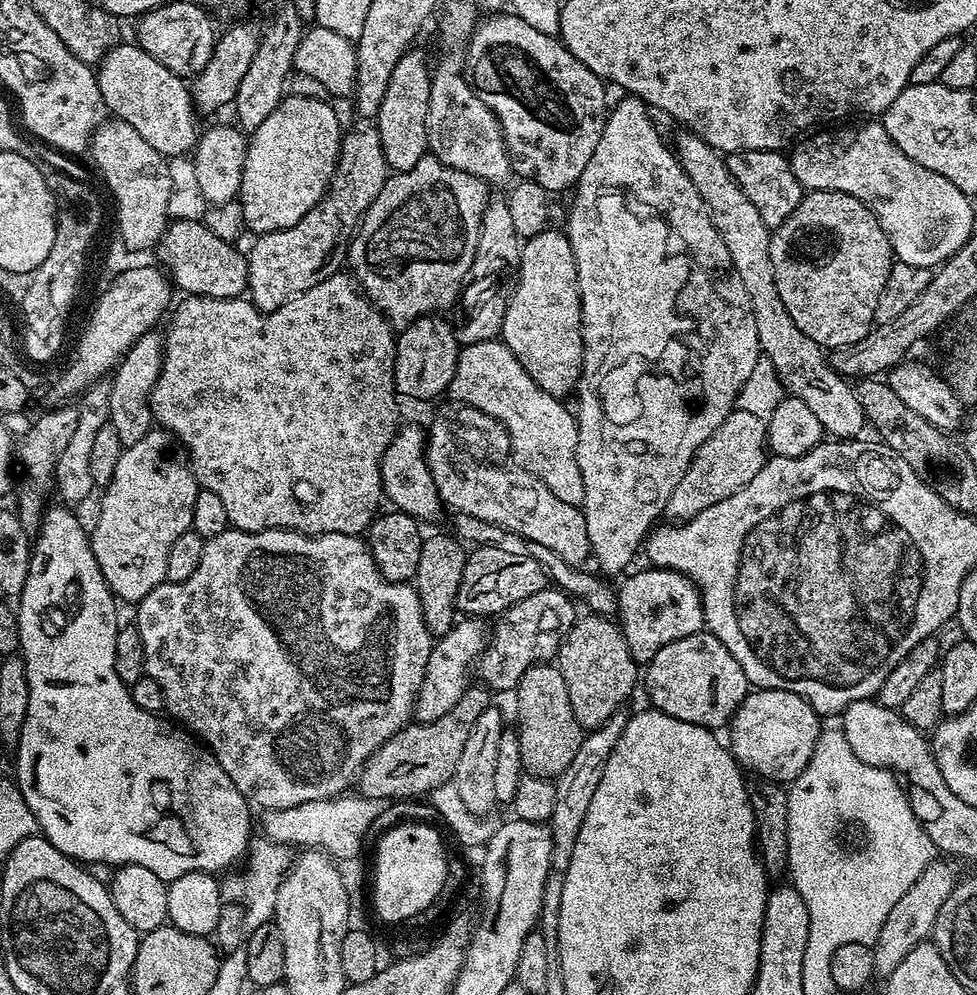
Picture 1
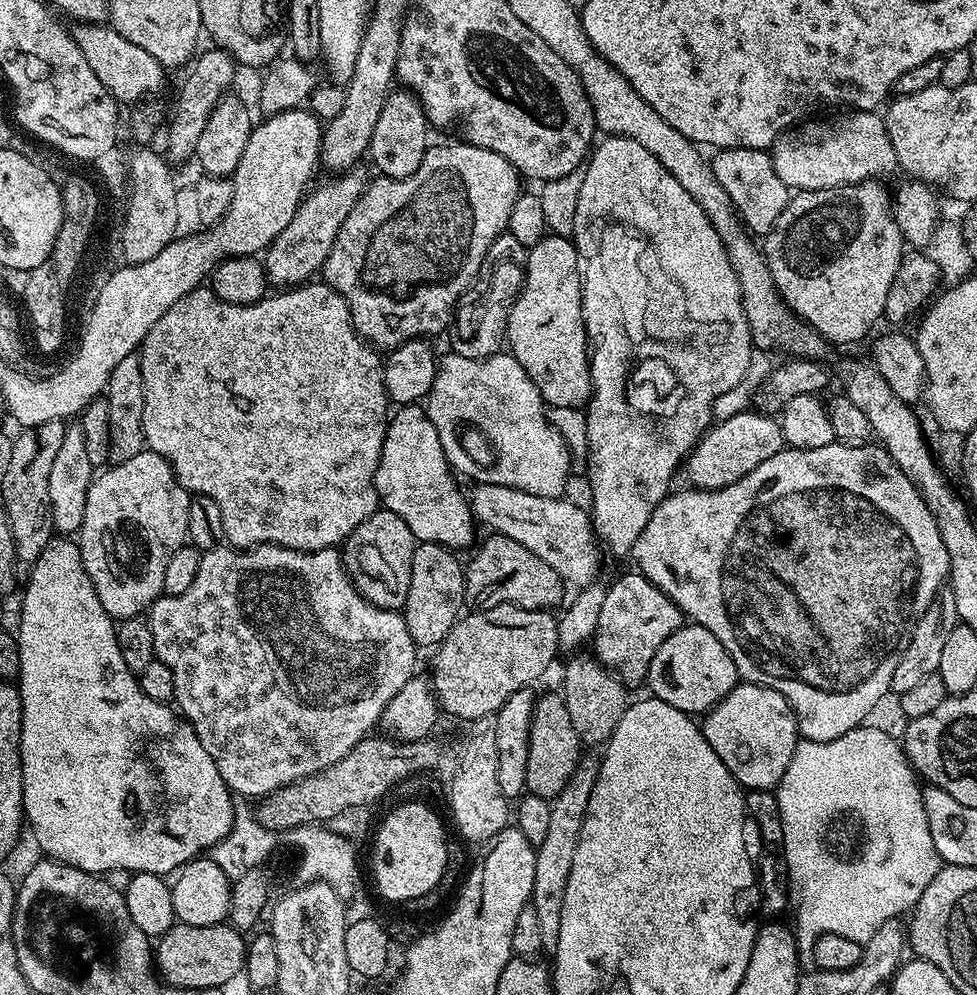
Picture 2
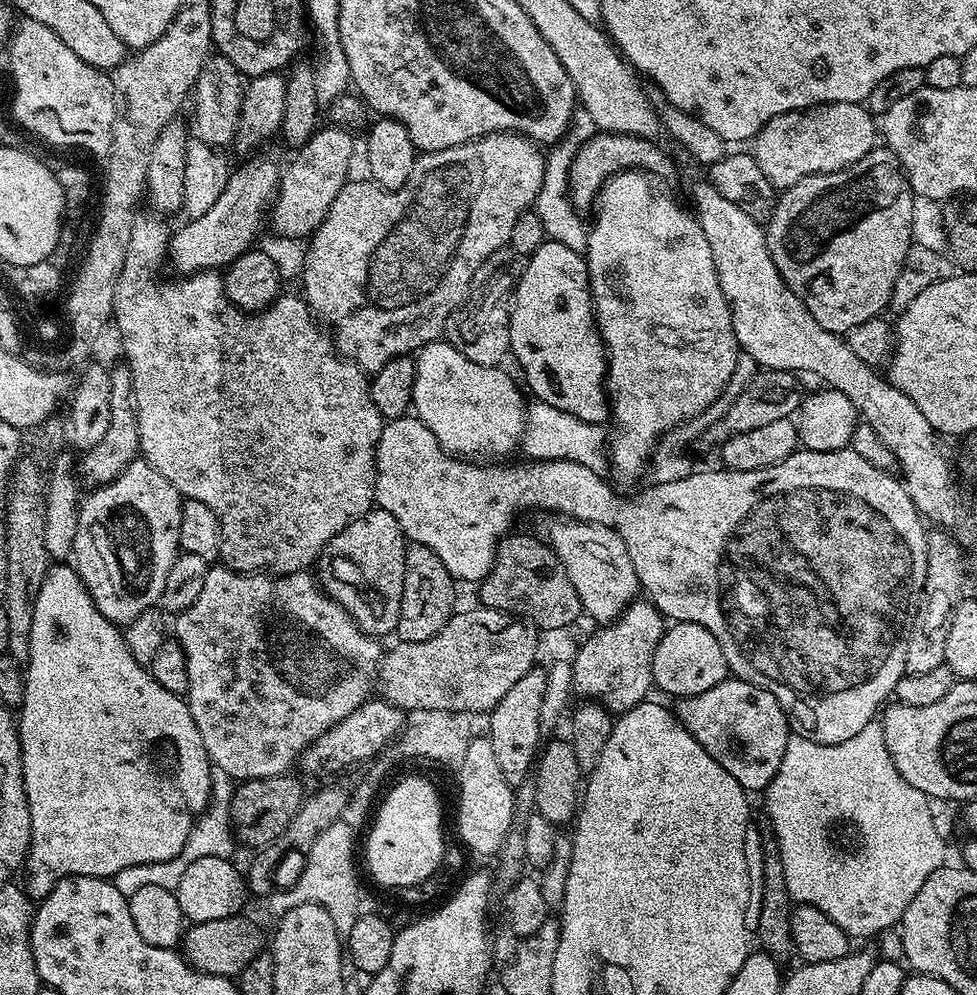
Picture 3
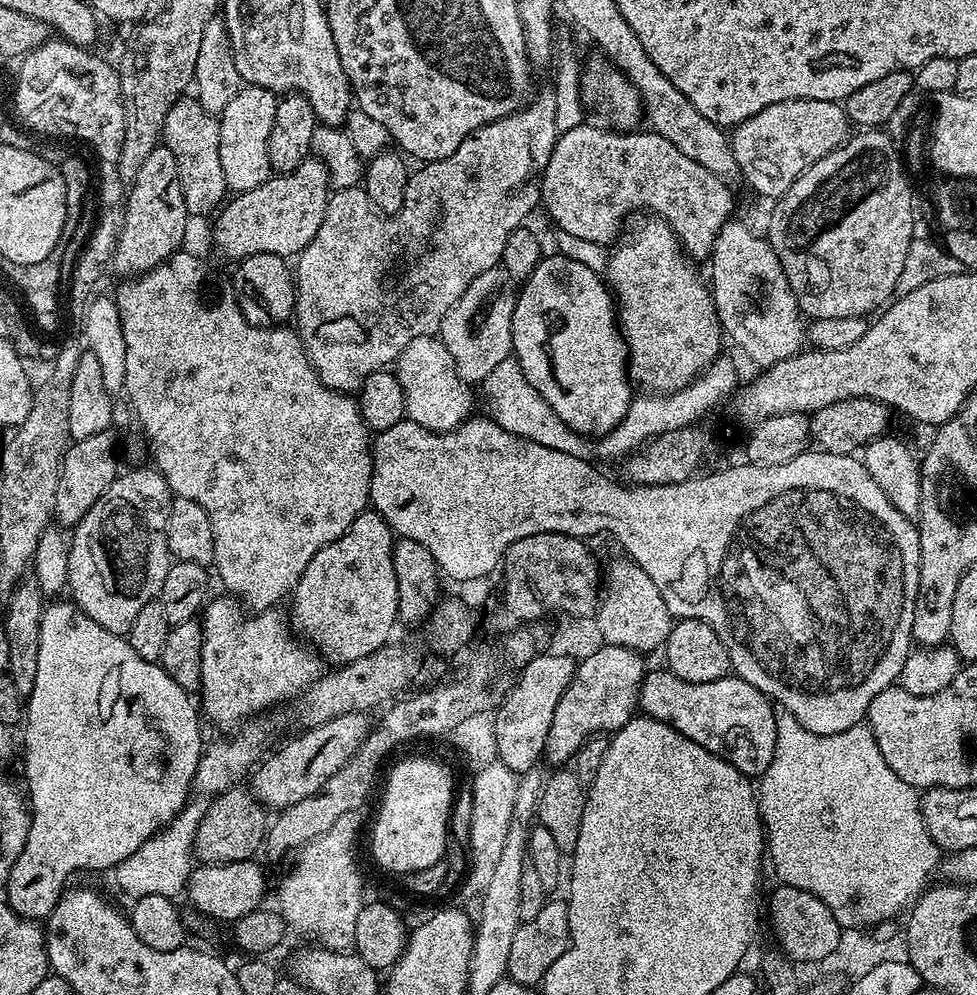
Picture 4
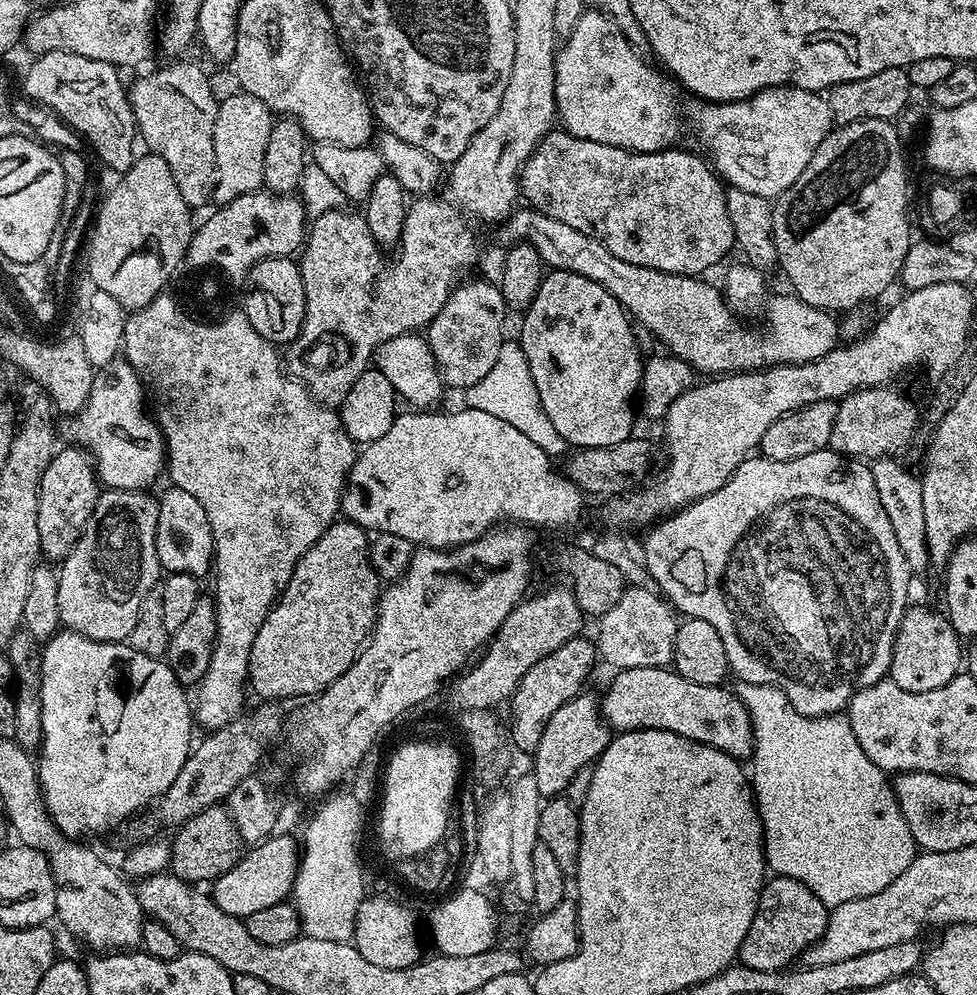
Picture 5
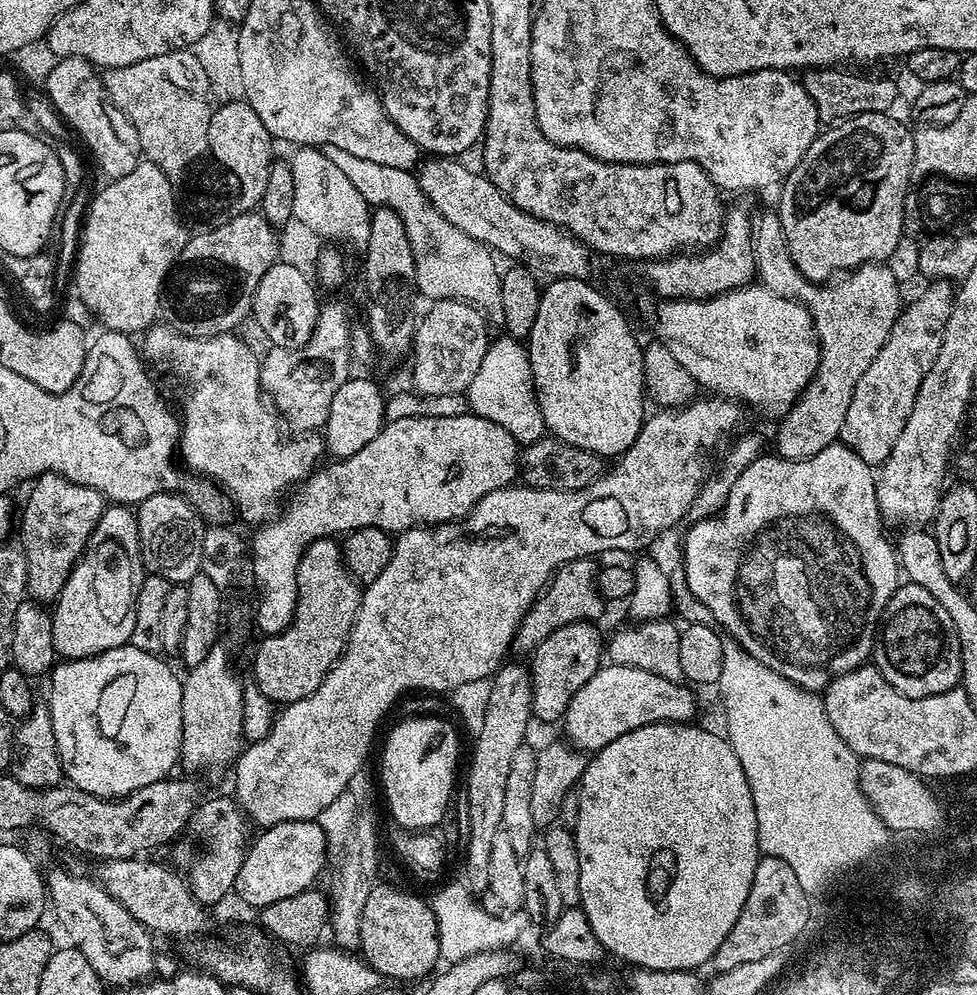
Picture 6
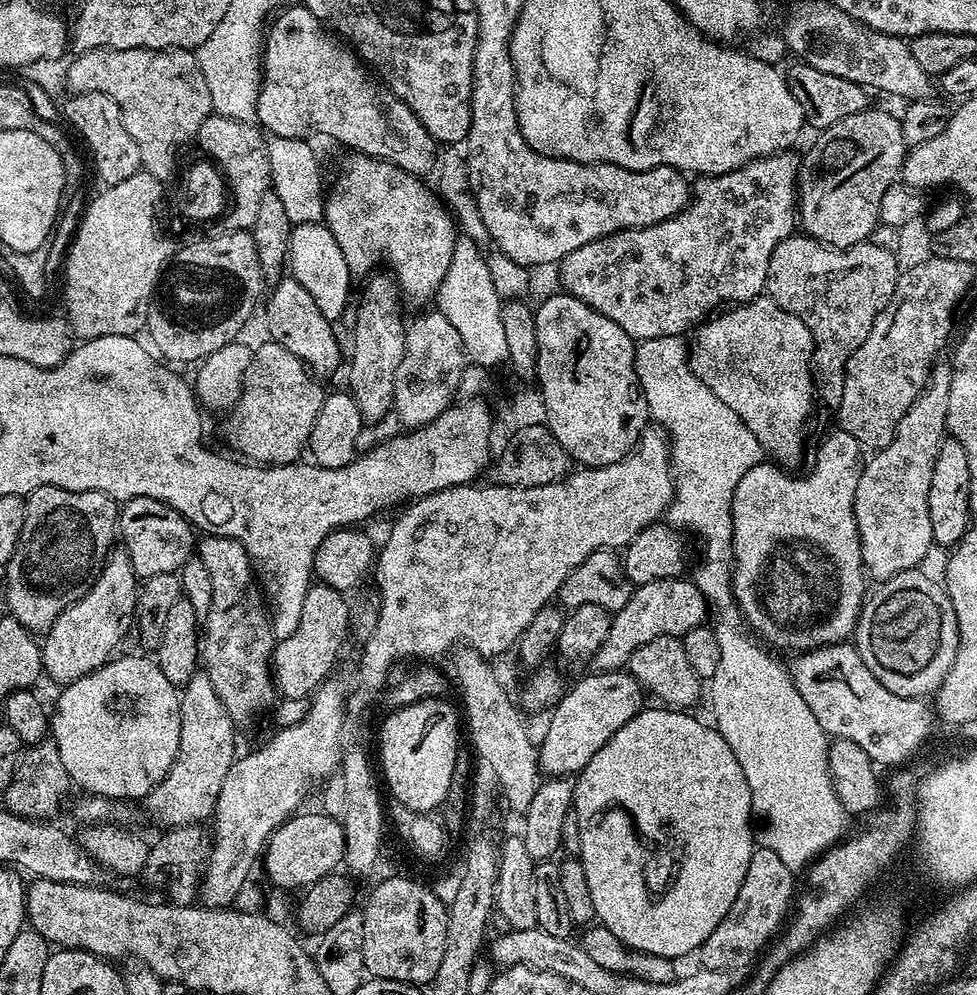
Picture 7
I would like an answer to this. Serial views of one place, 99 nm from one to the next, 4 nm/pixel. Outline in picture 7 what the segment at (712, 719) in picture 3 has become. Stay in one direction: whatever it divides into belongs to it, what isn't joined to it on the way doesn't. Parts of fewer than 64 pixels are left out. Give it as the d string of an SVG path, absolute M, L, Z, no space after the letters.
M596 670L593 673L593 676L582 677L573 688L571 685L551 709L544 741L538 744L538 761L545 777L568 778L579 774L590 758L594 758L594 754L645 707L646 693L631 672Z

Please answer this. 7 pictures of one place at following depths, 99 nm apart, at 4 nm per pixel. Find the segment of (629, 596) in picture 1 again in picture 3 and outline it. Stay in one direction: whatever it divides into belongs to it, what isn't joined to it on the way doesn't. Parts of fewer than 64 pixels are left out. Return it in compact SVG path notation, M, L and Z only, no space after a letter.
M637 598L618 619L597 627L584 640L572 662L572 691L588 702L599 702L613 714L643 704L653 691L654 650L666 627L665 617L647 598Z

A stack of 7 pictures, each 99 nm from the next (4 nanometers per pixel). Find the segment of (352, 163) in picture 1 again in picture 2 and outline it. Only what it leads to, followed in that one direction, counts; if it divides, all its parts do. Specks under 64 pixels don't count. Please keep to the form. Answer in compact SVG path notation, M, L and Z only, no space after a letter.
M349 170L339 174L329 175L325 184L317 183L300 201L300 208L294 214L294 218L290 218L290 226L286 226L286 230L282 230L282 234L278 234L278 238L263 253L262 263L264 271L268 274L268 279L276 286L299 286L305 282L311 281L312 276L321 271L328 254L334 246L334 238L338 238L338 230L342 230L342 222L346 220L346 214L350 214L350 210L354 208L358 198L364 193L366 187L366 179L358 170Z

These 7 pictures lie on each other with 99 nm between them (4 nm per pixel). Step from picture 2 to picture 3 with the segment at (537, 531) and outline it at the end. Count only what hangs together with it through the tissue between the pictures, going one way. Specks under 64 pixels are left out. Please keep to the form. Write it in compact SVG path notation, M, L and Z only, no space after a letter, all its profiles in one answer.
M548 518L542 536L570 574L574 590L578 590L580 607L597 621L597 625L611 624L624 613L624 609L641 595L640 579L630 562L626 542L611 526L582 522L571 518Z

